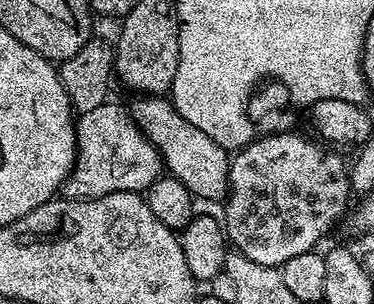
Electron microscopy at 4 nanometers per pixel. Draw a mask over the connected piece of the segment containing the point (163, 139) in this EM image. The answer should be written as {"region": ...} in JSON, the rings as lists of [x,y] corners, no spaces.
{"region":[[[138,96],[135,102],[128,106],[128,113],[133,118],[134,123],[138,125],[139,130],[145,134],[146,139],[158,149],[158,156],[162,159],[162,165],[173,177],[180,180],[190,189],[190,193],[195,199],[202,200],[207,198],[208,201],[214,202],[217,198],[220,200],[227,197],[230,188],[230,164],[231,155],[212,136],[207,136],[205,132],[200,132],[196,122],[190,121],[185,113],[181,114],[166,96]]]}

